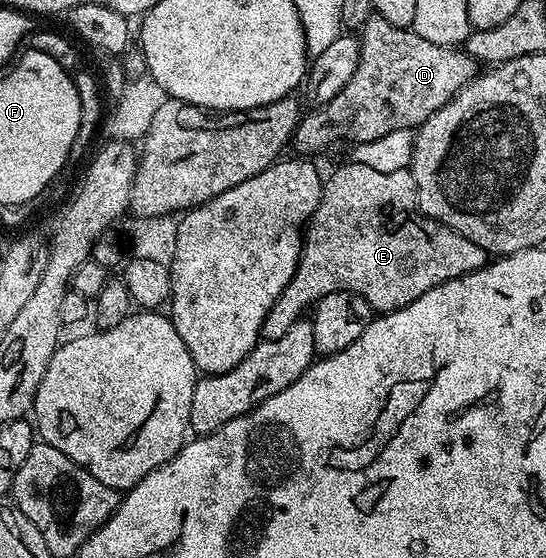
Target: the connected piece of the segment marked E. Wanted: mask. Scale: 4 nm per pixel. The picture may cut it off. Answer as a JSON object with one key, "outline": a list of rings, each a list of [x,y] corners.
{"outline":[[[349,160],[348,165],[340,165],[332,174],[327,174],[320,190],[320,202],[312,213],[312,218],[302,233],[300,262],[296,264],[290,283],[274,299],[270,311],[260,328],[263,340],[277,341],[294,327],[294,323],[305,316],[316,302],[334,291],[350,291],[362,295],[370,303],[373,314],[393,313],[426,295],[434,287],[450,279],[458,279],[467,273],[478,271],[487,265],[490,254],[470,243],[458,231],[454,231],[433,217],[425,217],[416,204],[416,184],[411,168],[398,171],[374,171],[362,167],[362,163]]]}

